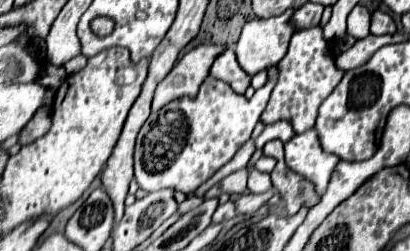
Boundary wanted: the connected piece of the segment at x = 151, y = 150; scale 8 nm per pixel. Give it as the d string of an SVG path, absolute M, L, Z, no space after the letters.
M274 65L268 69L266 85L256 89L256 93L246 99L246 95L232 91L228 83L206 77L194 99L182 97L152 113L136 139L134 177L138 185L148 193L166 187L186 195L194 193L198 185L208 181L250 139L254 125L260 121L260 115L266 109L276 81L278 67Z

